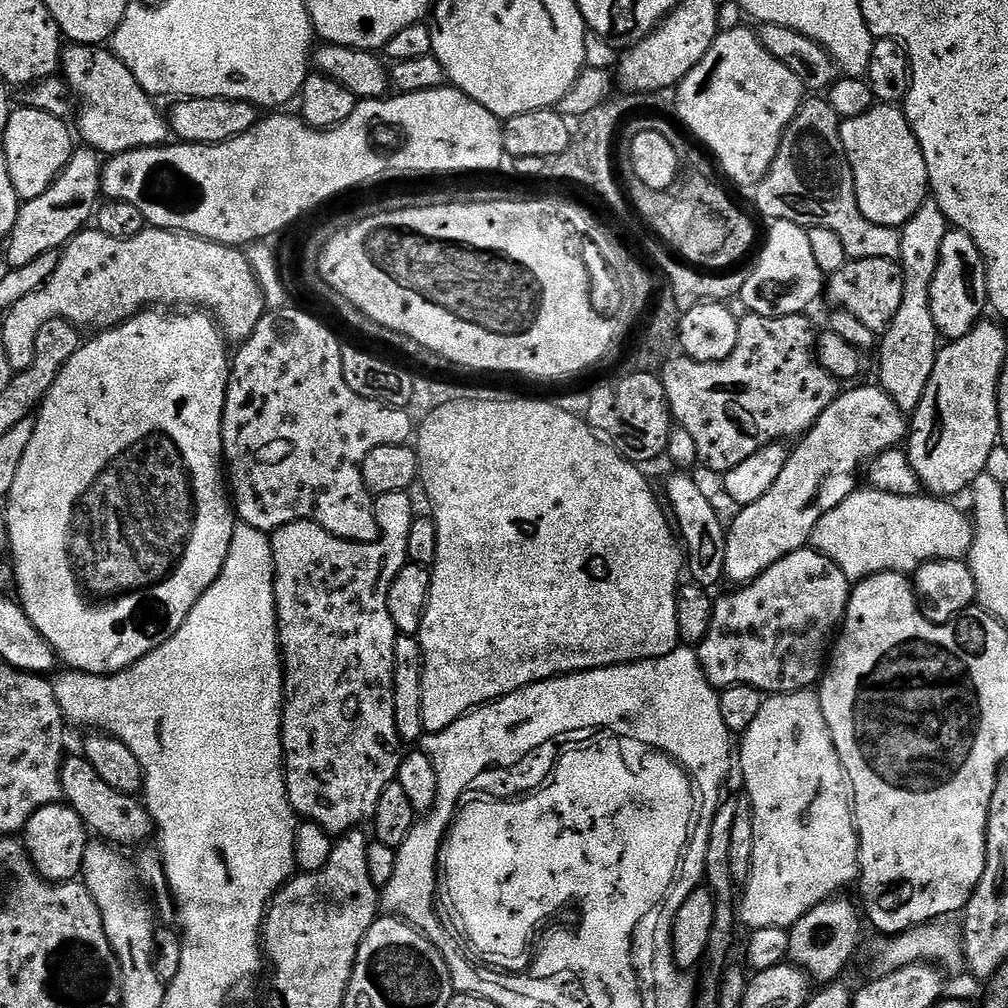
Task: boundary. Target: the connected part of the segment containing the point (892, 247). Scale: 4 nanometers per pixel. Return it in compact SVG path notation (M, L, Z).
M805 99L796 116L786 126L778 152L768 173L755 185L756 208L765 216L765 221L789 220L795 224L803 224L808 228L825 228L834 230L838 238L842 238L842 246L846 246L849 260L865 260L866 258L886 258L899 261L900 229L878 226L858 210L858 198L854 190L854 174L850 162L846 158L846 150L842 146L840 125L842 121L836 111L829 106L827 99Z

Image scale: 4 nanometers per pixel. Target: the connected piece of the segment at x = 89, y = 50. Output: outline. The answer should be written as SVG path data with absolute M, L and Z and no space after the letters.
M69 43L60 54L60 68L64 81L72 88L76 95L78 111L74 117L74 128L85 145L93 152L104 158L111 158L139 148L159 148L161 144L167 144L170 140L170 125L165 113L156 109L157 101L148 95L142 86L138 86L138 78L130 74L114 53L104 46L93 46L91 44Z

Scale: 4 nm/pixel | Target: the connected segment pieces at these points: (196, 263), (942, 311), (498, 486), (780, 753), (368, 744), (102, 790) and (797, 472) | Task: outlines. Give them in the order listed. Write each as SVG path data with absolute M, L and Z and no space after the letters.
M148 226L134 238L110 238L95 230L81 230L63 245L52 277L38 290L26 294L22 302L7 309L5 316L8 317L2 328L2 335L6 338L6 358L10 358L13 373L26 370L26 366L30 366L30 358L34 358L38 326L50 318L62 318L85 329L103 330L116 327L149 306L195 306L209 313L219 324L225 341L236 346L250 338L254 326L258 326L266 311L258 278L247 255L239 247L191 236L189 232L174 232L171 228Z
M949 230L946 238L942 238L938 270L934 270L934 282L930 282L930 314L934 314L937 333L948 342L962 338L973 325L980 322L987 304L988 279L984 255L980 253L970 234Z
M451 400L442 406L438 406L434 411L427 413L419 421L418 431L414 436L414 447L416 457L420 463L419 483L426 486L426 494L430 494L430 506L432 507L431 518L438 530L438 554L436 561L430 566L432 585L428 591L428 601L426 610L422 618L422 626L418 633L420 649L424 655L424 673L422 674L422 722L424 723L425 733L441 732L446 730L455 720L471 712L473 708L478 708L486 704L491 704L501 700L503 696L508 696L519 688L525 688L527 684L536 684L540 680L551 680L554 676L567 676L570 672L589 672L595 668L609 668L615 664L633 664L639 660L653 660L662 658L670 654L681 643L678 634L678 618L676 617L676 590L682 583L682 569L685 567L686 560L682 555L682 544L670 523L669 513L665 505L656 501L656 496L652 493L652 488L648 485L648 480L643 476L641 469L625 456L620 455L611 444L605 442L594 431L587 419L581 418L577 413L568 411L563 403L556 402L551 404L548 400Z
M815 691L781 692L772 694L765 699L762 710L758 710L758 718L750 722L750 726L742 734L738 744L738 768L740 764L740 776L744 779L743 791L750 798L752 813L754 814L754 858L752 869L746 883L743 885L744 897L738 900L738 920L748 930L765 928L766 926L778 926L790 929L814 906L831 901L833 897L844 888L844 884L855 885L860 875L860 839L856 833L856 818L852 814L852 802L850 789L846 783L844 767L838 758L838 750L834 746L834 738L830 734L830 726L826 726L826 718L822 714L820 697Z
M395 492L394 494L382 494L375 497L376 517L378 518L378 526L380 527L380 538L372 544L355 544L349 540L339 540L334 534L330 534L322 526L318 526L312 520L299 520L298 522L290 522L286 526L277 528L271 533L272 553L274 554L274 594L276 595L276 632L280 635L280 658L284 666L284 717L282 718L282 746L284 747L284 781L286 782L286 790L288 791L288 800L292 804L292 811L297 817L303 818L307 823L322 826L322 830L326 830L329 834L343 834L353 831L359 826L369 823L374 814L374 810L378 806L378 798L382 798L382 790L386 790L386 786L390 786L390 782L396 779L398 774L398 766L402 755L402 741L396 723L394 722L394 642L397 638L396 627L394 626L394 618L390 618L390 606L388 605L388 591L394 582L394 578L402 571L404 565L409 563L408 551L406 550L406 538L410 534L410 526L413 522L413 514L410 510L410 498L407 492Z
M65 755L60 766L60 781L64 791L63 799L79 814L89 833L96 835L97 832L101 841L112 846L132 844L135 840L142 839L148 831L153 831L152 816L143 803L136 796L122 794L114 790L114 786L102 782L98 770L94 770L94 766L90 766L90 762L83 755Z
M852 386L849 390L841 391L834 402L830 402L830 406L826 406L826 410L822 410L822 414L814 422L814 426L809 432L804 433L799 437L800 444L795 449L794 447L789 451L788 461L786 466L782 466L782 474L778 474L778 479L774 482L774 486L770 486L770 490L766 490L766 494L762 494L762 498L758 498L758 502L750 502L743 505L739 509L740 512L733 518L732 524L727 525L726 531L728 537L726 538L726 562L724 563L724 580L727 583L732 583L732 586L743 586L749 584L754 578L761 576L766 570L770 570L770 566L774 566L774 562L778 562L782 558L786 558L786 554L794 554L799 548L809 547L812 535L814 534L814 526L818 526L818 522L830 510L834 510L834 506L838 506L842 502L846 502L846 498L850 498L853 492L857 491L859 480L862 480L862 469L867 465L869 460L872 460L878 454L882 454L886 450L897 447L905 439L906 433L909 431L910 424L906 419L906 414L897 404L884 393L884 389L879 386L873 388L856 388L860 386Z

